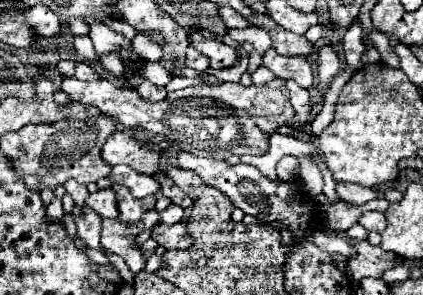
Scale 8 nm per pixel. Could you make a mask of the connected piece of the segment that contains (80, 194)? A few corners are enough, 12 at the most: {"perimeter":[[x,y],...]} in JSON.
{"perimeter":[[77,180],[65,182],[65,190],[75,204],[83,204],[89,196],[85,184]]}

